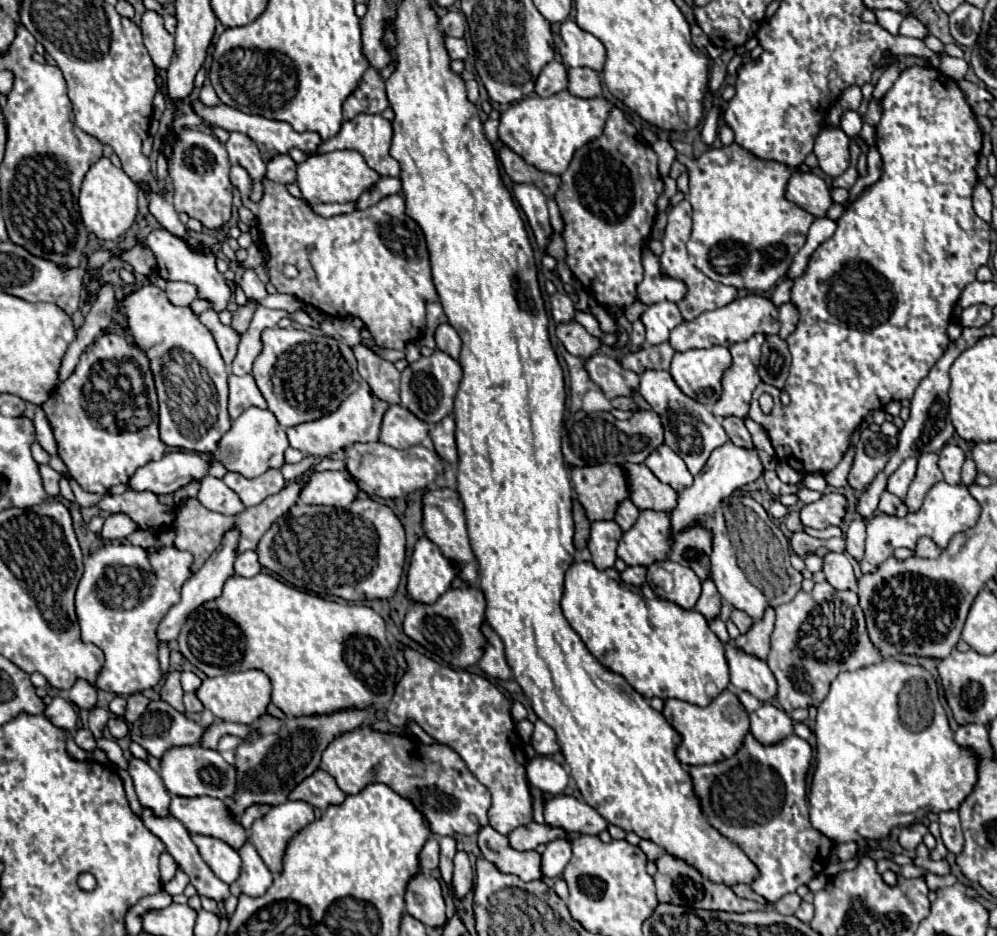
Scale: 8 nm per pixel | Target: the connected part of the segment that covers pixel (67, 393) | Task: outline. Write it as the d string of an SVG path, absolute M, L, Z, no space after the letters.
M103 333L79 359L73 375L55 387L45 401L43 411L51 423L59 457L63 459L69 475L83 487L83 491L107 495L113 485L129 483L135 471L165 455L165 443L159 437L159 401L155 391L149 357L131 339L115 333Z

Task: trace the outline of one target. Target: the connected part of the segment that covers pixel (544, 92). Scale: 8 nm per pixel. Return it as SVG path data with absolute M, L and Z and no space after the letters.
M551 61L543 67L543 71L539 73L537 81L535 81L535 93L539 97L549 97L555 95L559 91L567 89L567 69L563 63Z

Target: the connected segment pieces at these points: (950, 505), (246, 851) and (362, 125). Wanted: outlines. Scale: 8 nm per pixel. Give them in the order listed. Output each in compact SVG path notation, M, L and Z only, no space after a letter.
M945 481L935 483L931 487L931 491L927 493L921 511L917 513L907 513L903 519L899 517L891 517L891 515L875 515L873 519L867 521L867 539L865 539L865 559L871 565L881 565L889 555L893 555L893 551L897 547L915 547L915 541L919 537L931 537L941 549L947 547L949 539L959 533L965 531L969 527L975 525L975 521L979 519L981 507L979 503L973 499L973 495L969 493L969 489L965 485L949 485Z
M249 841L239 849L239 855L243 859L243 865L239 879L231 885L231 895L235 897L241 893L251 897L263 895L269 889L273 875L269 873L265 863L261 863L261 857L257 855L257 851L253 851L253 845Z
M357 115L355 119L347 121L341 125L341 131L327 139L317 153L329 153L329 151L337 151L337 149L353 149L359 151L365 159L365 163L377 171L381 177L399 177L401 167L399 163L389 155L389 147L391 147L391 139L393 139L393 127L391 121L387 121L383 115Z

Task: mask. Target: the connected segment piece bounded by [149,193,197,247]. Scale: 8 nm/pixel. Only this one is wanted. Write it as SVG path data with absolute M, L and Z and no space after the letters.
M149 193L149 211L157 217L157 221L159 221L167 231L171 231L173 235L181 235L181 237L187 239L193 247L197 245L197 241L187 235L187 229L185 229L185 225L179 221L177 211L173 209L173 203L171 203L171 201L167 201L165 197L161 197L161 195L157 195L157 193Z

